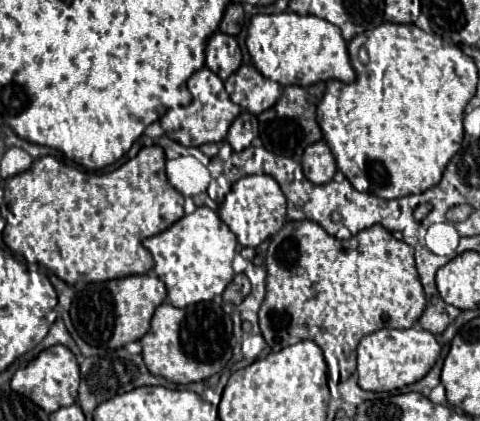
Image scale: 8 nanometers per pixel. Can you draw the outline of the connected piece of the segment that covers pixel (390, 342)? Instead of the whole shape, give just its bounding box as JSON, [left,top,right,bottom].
[357,329,440,391]

